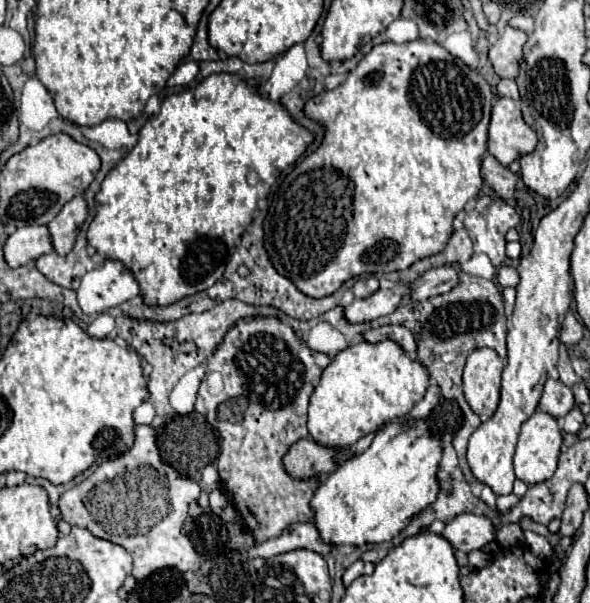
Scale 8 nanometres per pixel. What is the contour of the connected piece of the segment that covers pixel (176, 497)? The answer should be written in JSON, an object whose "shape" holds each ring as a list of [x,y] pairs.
{"shape":[[[135,426],[135,442],[121,456],[103,462],[81,484],[59,496],[59,510],[67,524],[89,528],[95,536],[121,544],[133,556],[133,578],[143,580],[159,568],[197,570],[199,554],[181,534],[187,506],[199,498],[199,484],[167,466],[155,444],[151,426]]]}

